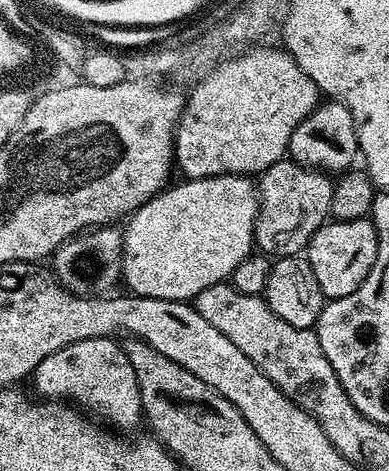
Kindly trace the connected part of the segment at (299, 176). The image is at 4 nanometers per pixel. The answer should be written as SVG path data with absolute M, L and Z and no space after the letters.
M281 160L270 164L258 175L258 205L256 208L256 227L254 228L255 249L275 260L294 256L307 251L308 242L318 232L318 228L329 221L330 196L334 196L333 179L325 171L312 170L309 166L299 166L291 160Z

